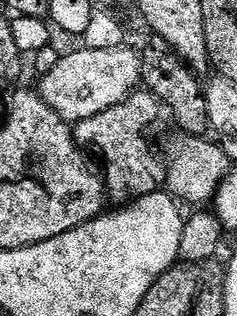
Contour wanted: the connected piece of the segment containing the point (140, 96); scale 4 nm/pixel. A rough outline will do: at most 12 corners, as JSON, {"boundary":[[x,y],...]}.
{"boundary":[[136,91],[75,122],[116,203],[159,193],[166,165],[148,142],[162,114]]}

